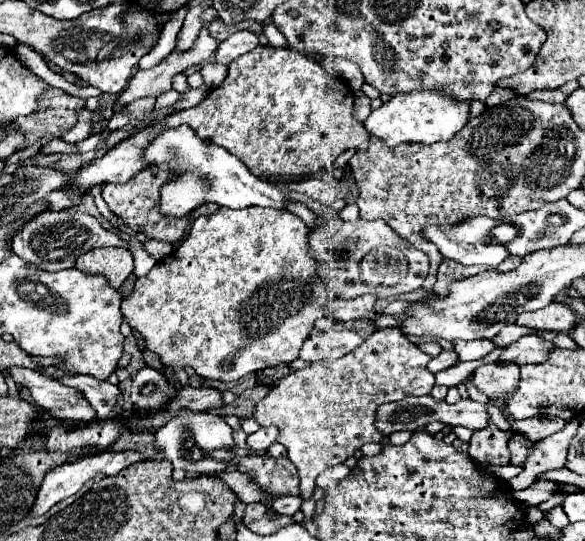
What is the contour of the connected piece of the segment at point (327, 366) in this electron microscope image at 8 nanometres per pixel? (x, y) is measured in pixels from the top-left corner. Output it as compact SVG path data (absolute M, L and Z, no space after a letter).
M397 327L379 329L371 333L371 337L361 345L361 349L355 349L347 357L341 357L335 361L321 359L317 363L311 363L307 369L301 369L283 377L279 385L273 387L263 401L259 401L255 409L255 419L261 425L279 427L279 433L281 433L279 443L287 447L291 463L299 469L303 499L309 499L313 495L313 483L317 475L321 475L333 465L343 463L357 449L361 449L361 445L381 441L383 435L379 435L373 425L377 405L403 399L405 395L427 395L433 389L435 377L427 369L429 359L431 357L423 353L417 345L413 345L401 329Z

